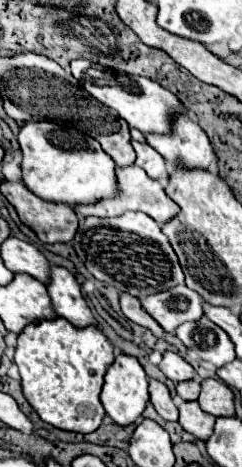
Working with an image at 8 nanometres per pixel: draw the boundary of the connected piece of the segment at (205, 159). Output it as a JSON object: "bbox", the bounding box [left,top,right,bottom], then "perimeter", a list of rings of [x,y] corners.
{"bbox":[145,113,219,169],"perimeter":[[[179,113],[173,123],[171,135],[145,135],[147,143],[157,149],[169,167],[185,169],[217,169],[219,157],[207,137],[207,133],[191,121],[185,113]]]}

